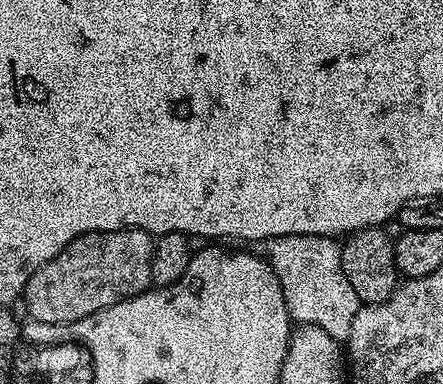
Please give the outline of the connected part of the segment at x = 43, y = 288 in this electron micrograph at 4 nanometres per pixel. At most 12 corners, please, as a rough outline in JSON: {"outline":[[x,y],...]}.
{"outline":[[82,234],[26,282],[73,324],[153,287],[153,237]]}

